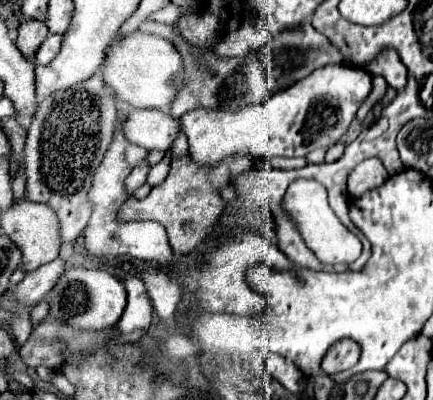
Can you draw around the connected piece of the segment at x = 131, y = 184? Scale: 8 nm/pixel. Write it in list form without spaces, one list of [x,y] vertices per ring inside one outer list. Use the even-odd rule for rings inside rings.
[[[144,162],[144,164],[140,164],[138,168],[134,168],[134,170],[132,170],[132,174],[130,174],[130,176],[126,178],[126,182],[124,182],[124,184],[126,184],[126,192],[128,192],[128,194],[134,194],[134,190],[136,190],[136,188],[140,188],[140,186],[146,182],[148,168],[150,168],[150,166]]]

